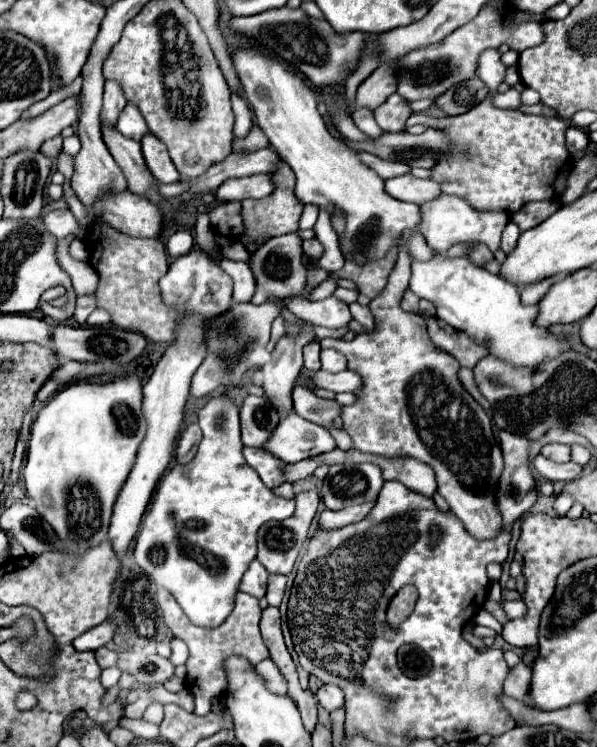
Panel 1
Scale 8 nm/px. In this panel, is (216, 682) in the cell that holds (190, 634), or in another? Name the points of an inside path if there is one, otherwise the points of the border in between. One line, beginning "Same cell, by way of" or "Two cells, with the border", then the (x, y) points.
Same cell, by way of (208, 666)

